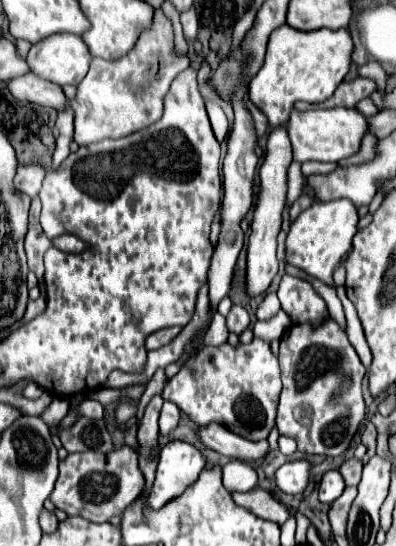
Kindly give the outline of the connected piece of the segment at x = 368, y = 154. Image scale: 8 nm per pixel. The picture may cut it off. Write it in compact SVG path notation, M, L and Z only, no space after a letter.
M367 134L363 138L363 148L359 150L359 156L351 156L351 160L343 160L339 164L341 166L349 166L349 164L365 164L365 162L371 162L377 156L377 142L379 142L379 138Z

